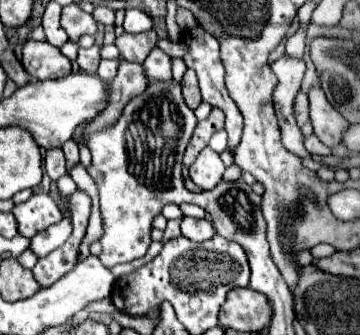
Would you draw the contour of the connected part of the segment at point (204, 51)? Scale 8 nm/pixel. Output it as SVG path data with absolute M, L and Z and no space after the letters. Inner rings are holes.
M195 27L191 31L185 31L183 33L183 43L189 47L189 51L185 53L183 61L189 69L193 69L197 73L197 79L199 79L199 87L201 87L201 95L203 95L203 101L211 103L213 107L219 107L223 113L225 113L225 131L229 133L229 151L233 151L241 139L241 131L243 131L243 119L241 119L241 113L237 111L237 105L233 103L233 99L229 97L227 93L227 87L225 87L225 69L223 69L223 63L221 63L221 57L219 57L219 41L207 33L205 29L201 27Z

